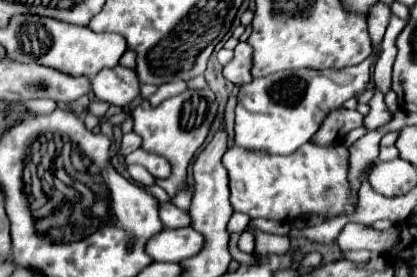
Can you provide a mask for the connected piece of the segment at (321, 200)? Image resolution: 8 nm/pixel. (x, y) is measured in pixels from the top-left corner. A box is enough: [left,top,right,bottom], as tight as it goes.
[223,142,357,222]

